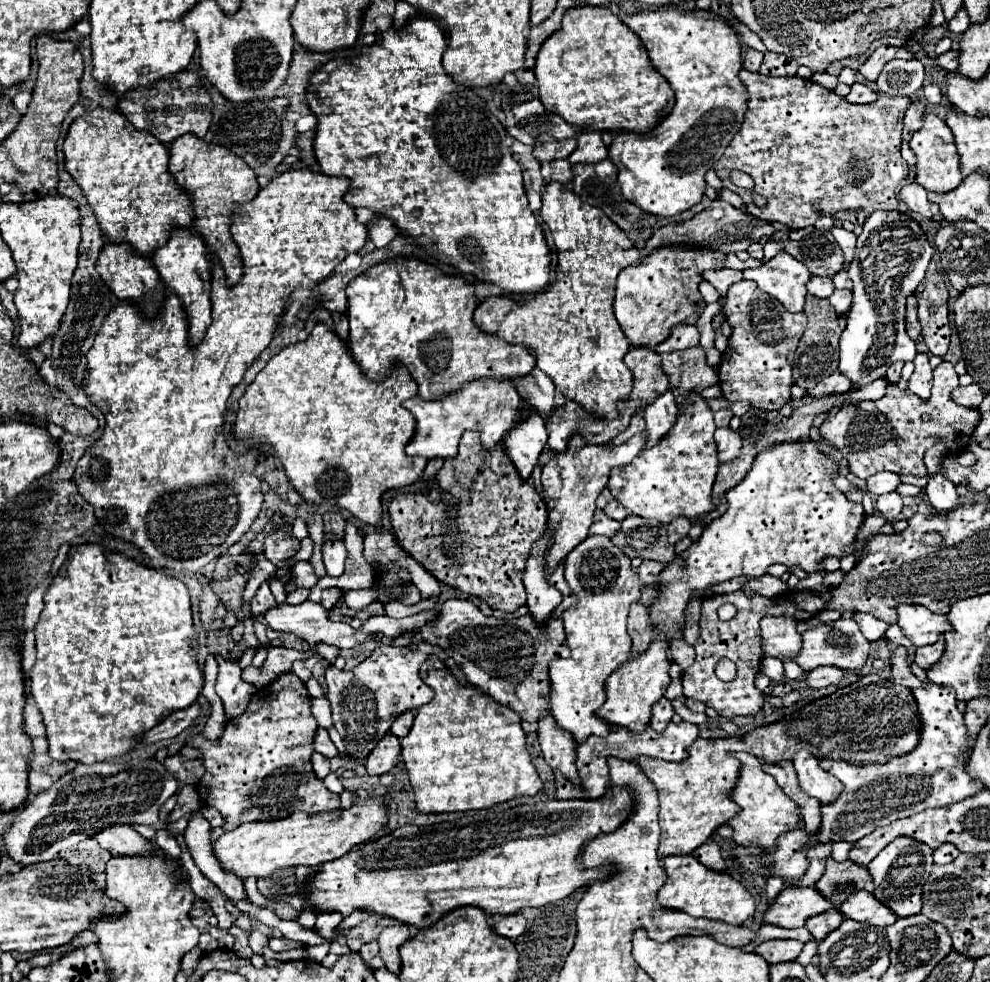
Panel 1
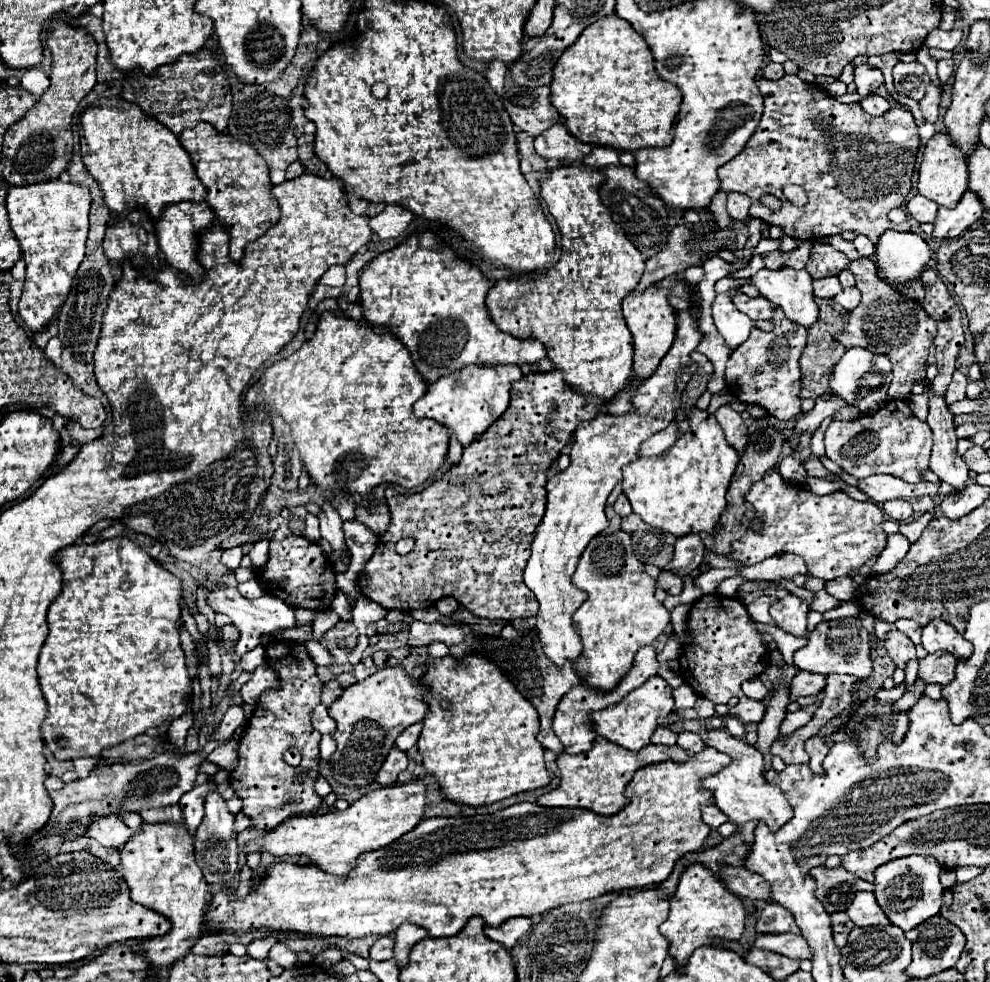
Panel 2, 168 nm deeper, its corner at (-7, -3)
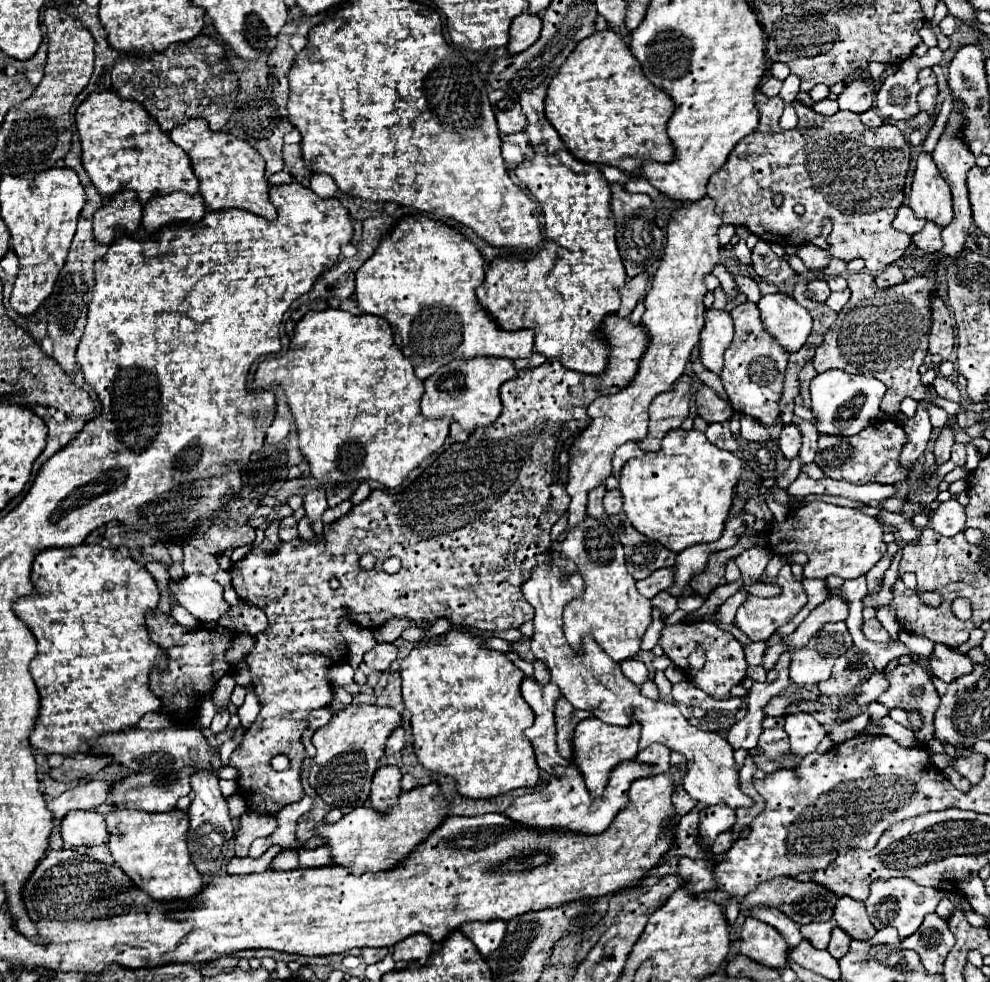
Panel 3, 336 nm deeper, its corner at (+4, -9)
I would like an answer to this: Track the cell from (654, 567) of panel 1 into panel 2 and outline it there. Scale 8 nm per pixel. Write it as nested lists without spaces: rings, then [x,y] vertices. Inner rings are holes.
[[[661,572],[659,578],[657,578],[657,584],[659,584],[667,594],[673,594],[673,596],[681,594],[681,590],[683,590],[683,578],[673,576],[673,572]]]

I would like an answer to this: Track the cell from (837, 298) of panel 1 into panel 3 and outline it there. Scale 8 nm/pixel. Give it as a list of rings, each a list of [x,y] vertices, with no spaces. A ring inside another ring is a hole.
[[[842,290],[842,292],[832,292],[826,300],[826,304],[834,310],[834,312],[840,312],[844,308],[844,304],[850,300],[850,290]]]

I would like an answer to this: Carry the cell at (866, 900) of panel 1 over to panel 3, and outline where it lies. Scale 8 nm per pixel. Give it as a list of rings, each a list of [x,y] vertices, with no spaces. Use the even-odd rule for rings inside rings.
[[[840,898],[834,910],[834,920],[850,938],[868,940],[876,934],[876,928],[872,926],[864,910],[864,902],[858,902],[854,898]]]

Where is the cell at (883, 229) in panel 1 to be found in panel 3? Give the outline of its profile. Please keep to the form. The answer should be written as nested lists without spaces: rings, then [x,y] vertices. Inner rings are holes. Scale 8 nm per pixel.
[[[844,370],[820,372],[810,382],[812,412],[818,420],[818,432],[820,434],[840,434],[840,436],[858,434],[866,426],[876,422],[884,392],[886,392],[886,386],[878,382],[876,378],[866,378],[862,374],[846,374]]]

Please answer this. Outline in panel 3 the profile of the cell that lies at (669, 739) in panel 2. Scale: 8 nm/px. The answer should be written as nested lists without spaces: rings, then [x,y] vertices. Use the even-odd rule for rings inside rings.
[[[654,744],[654,746],[648,746],[646,750],[640,750],[636,760],[646,762],[646,764],[654,764],[656,766],[654,774],[660,774],[670,768],[670,750],[666,750],[666,746]]]

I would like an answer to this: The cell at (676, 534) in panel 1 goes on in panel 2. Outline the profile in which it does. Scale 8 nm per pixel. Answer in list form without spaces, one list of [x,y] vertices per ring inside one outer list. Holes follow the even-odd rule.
[[[695,534],[695,536],[683,536],[683,538],[677,538],[677,544],[675,544],[675,554],[673,554],[673,562],[669,562],[663,570],[667,572],[673,572],[677,576],[687,576],[691,574],[703,560],[703,542],[701,538]]]

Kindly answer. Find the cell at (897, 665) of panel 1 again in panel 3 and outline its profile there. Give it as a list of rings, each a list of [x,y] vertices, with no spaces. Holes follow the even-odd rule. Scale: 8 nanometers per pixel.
[[[876,618],[864,622],[864,624],[862,624],[862,632],[864,632],[864,636],[866,636],[868,640],[878,642],[878,644],[886,644],[886,642],[890,640],[890,634],[886,632],[886,628],[884,628]]]

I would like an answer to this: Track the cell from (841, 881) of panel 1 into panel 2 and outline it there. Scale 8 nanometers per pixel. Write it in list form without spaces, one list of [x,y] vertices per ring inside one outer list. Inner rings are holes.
[[[817,866],[809,872],[809,876],[813,876],[817,882],[815,898],[823,904],[823,908],[829,914],[847,910],[857,892],[861,892],[861,890],[873,892],[873,888],[875,888],[873,884],[861,880],[859,876],[847,872],[843,866],[835,868],[835,870],[829,870],[825,866]]]

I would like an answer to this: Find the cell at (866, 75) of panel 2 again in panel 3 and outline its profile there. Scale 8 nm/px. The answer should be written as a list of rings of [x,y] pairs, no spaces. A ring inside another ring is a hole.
[[[856,78],[852,80],[846,90],[836,98],[840,110],[850,110],[854,114],[862,114],[872,108],[874,92],[872,92],[872,78]]]

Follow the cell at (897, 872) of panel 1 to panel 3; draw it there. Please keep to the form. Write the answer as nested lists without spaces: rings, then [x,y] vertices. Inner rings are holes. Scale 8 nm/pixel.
[[[890,878],[890,880],[878,880],[870,884],[870,896],[866,900],[866,912],[870,916],[870,922],[880,930],[884,926],[894,926],[900,934],[900,938],[906,938],[914,934],[924,916],[936,910],[938,900],[942,898],[940,890],[918,886],[910,878]]]

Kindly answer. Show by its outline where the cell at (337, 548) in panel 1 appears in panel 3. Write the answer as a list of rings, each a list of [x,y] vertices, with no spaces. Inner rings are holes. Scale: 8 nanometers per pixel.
[[[316,488],[316,490],[312,490],[312,492],[308,492],[304,496],[304,512],[306,512],[306,518],[308,518],[310,524],[314,524],[316,520],[320,520],[326,508],[328,506],[326,506],[326,494],[324,494],[324,490]]]

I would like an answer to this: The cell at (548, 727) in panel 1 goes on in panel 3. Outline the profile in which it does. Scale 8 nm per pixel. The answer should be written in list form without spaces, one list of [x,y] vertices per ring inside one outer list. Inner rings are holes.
[[[560,698],[556,702],[556,744],[562,758],[572,762],[572,756],[574,756],[574,748],[570,746],[572,734],[574,734],[576,724],[588,716],[590,716],[588,710],[574,708],[566,698]]]

